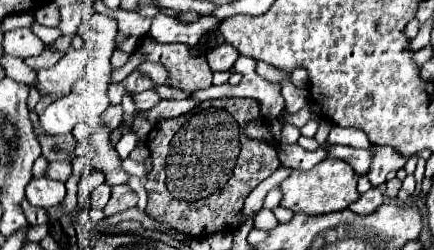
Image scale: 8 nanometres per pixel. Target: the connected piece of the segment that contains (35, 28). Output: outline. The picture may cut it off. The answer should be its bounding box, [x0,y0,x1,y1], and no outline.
[31,20,61,44]

